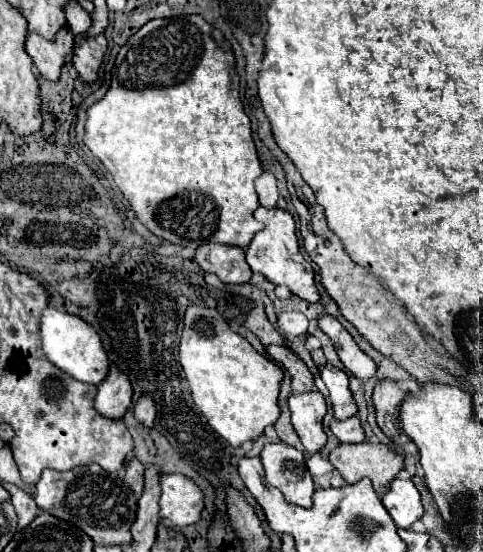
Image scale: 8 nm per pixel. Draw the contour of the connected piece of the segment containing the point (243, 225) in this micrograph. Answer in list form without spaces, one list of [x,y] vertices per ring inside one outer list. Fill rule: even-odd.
[[[176,16],[176,18],[158,18],[144,24],[118,52],[116,66],[112,72],[112,84],[108,94],[96,102],[92,108],[88,108],[88,120],[86,120],[86,136],[84,144],[92,150],[92,154],[106,166],[106,170],[112,174],[114,182],[118,184],[124,198],[132,204],[138,220],[158,238],[164,238],[172,244],[198,248],[206,242],[220,242],[220,244],[232,244],[246,248],[256,234],[256,230],[262,228],[262,224],[254,218],[254,210],[258,204],[258,194],[254,190],[254,180],[262,174],[262,166],[252,142],[250,134],[250,120],[244,114],[244,106],[238,94],[238,76],[230,70],[230,56],[228,50],[222,48],[224,34],[216,28],[212,28],[202,16]]]

